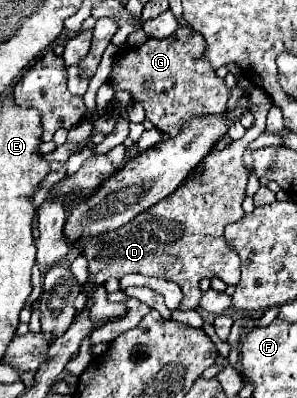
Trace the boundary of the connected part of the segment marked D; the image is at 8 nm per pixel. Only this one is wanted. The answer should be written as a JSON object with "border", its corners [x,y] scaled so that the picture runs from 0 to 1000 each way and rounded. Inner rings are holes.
{"border":[[[855,224],[842,234],[855,244],[855,264],[869,264],[869,274],[855,274],[855,319],[828,329],[828,339],[808,354],[788,354],[768,369],[747,374],[721,374],[680,410],[680,420],[667,425],[660,445],[626,450],[626,460],[613,460],[572,495],[559,495],[552,505],[525,510],[519,520],[505,520],[498,530],[458,540],[438,560],[343,585],[343,590],[316,590],[316,595],[283,595],[283,626],[276,641],[296,656],[296,711],[310,721],[337,721],[350,716],[364,701],[411,701],[431,686],[471,686],[471,691],[505,691],[505,696],[539,696],[559,706],[586,706],[606,716],[606,726],[620,731],[620,771],[626,776],[660,776],[673,761],[673,741],[680,731],[667,726],[673,701],[700,696],[734,696],[747,701],[761,716],[801,716],[808,706],[808,646],[801,636],[774,631],[761,601],[754,601],[754,570],[815,550],[822,530],[815,530],[815,505],[822,505],[822,480],[828,480],[828,460],[835,460],[835,425],[815,415],[815,384],[835,369],[835,359],[848,359],[855,349],[869,349],[869,339],[889,329],[889,309],[896,309],[896,289],[909,279],[909,264],[896,264],[896,254],[909,254],[896,244],[896,234],[882,224]]]}

